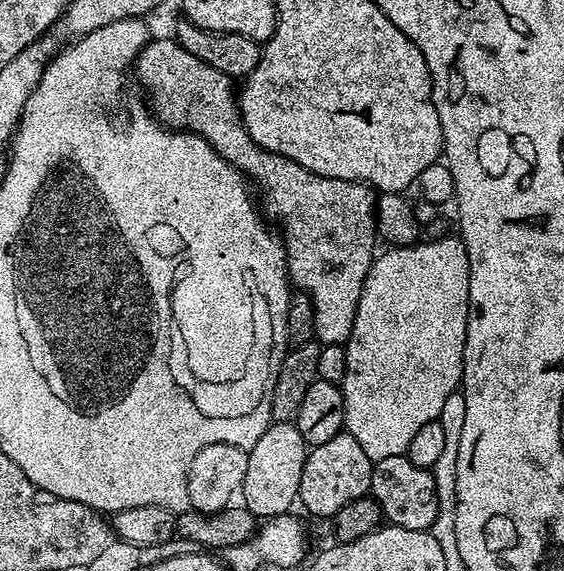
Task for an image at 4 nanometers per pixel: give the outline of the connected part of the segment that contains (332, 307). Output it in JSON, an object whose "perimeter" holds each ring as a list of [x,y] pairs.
{"perimeter":[[[176,38],[156,39],[146,43],[135,60],[137,79],[141,82],[142,89],[149,94],[148,106],[151,108],[153,118],[166,128],[203,137],[203,141],[207,141],[211,149],[219,153],[219,157],[223,157],[235,170],[241,172],[254,188],[257,186],[261,190],[259,207],[264,218],[269,221],[277,219],[278,225],[281,226],[279,238],[285,249],[285,269],[289,273],[289,282],[313,303],[315,313],[313,334],[316,342],[321,345],[327,343],[344,345],[351,337],[351,329],[355,325],[355,309],[363,293],[363,281],[375,258],[373,246],[379,243],[378,196],[374,188],[368,183],[319,177],[319,173],[311,173],[311,169],[303,169],[303,165],[287,157],[263,149],[255,136],[247,133],[243,125],[239,95],[235,90],[234,80],[219,73],[219,69],[211,69],[211,65],[199,61],[199,57],[183,49],[183,45],[178,43]]]}

